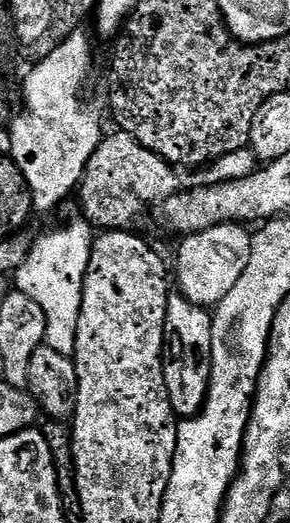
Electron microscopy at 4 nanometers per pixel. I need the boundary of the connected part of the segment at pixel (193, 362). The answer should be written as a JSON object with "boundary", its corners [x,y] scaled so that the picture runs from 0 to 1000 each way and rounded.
{"boundary":[[[617,558],[583,560],[566,614],[566,732],[593,788],[610,801],[669,799],[690,790],[717,755],[731,702],[731,600],[700,585],[672,585]]]}

